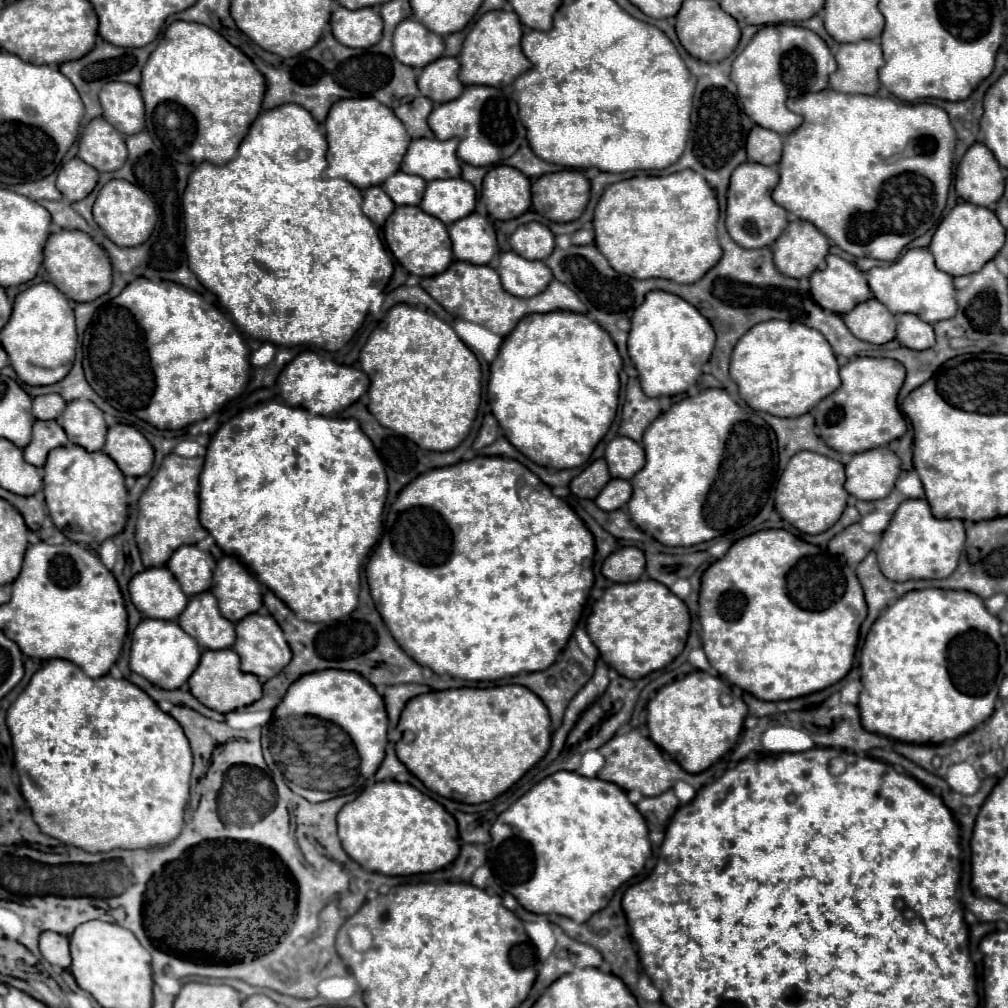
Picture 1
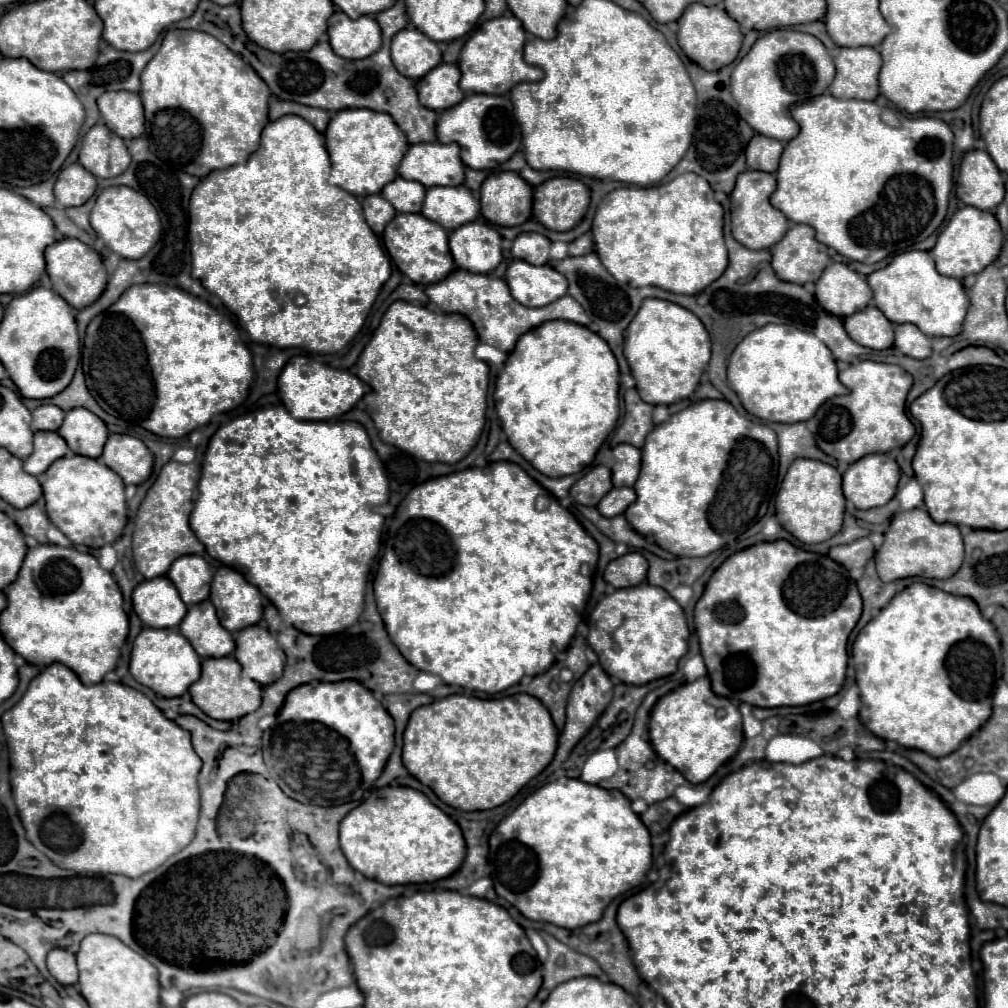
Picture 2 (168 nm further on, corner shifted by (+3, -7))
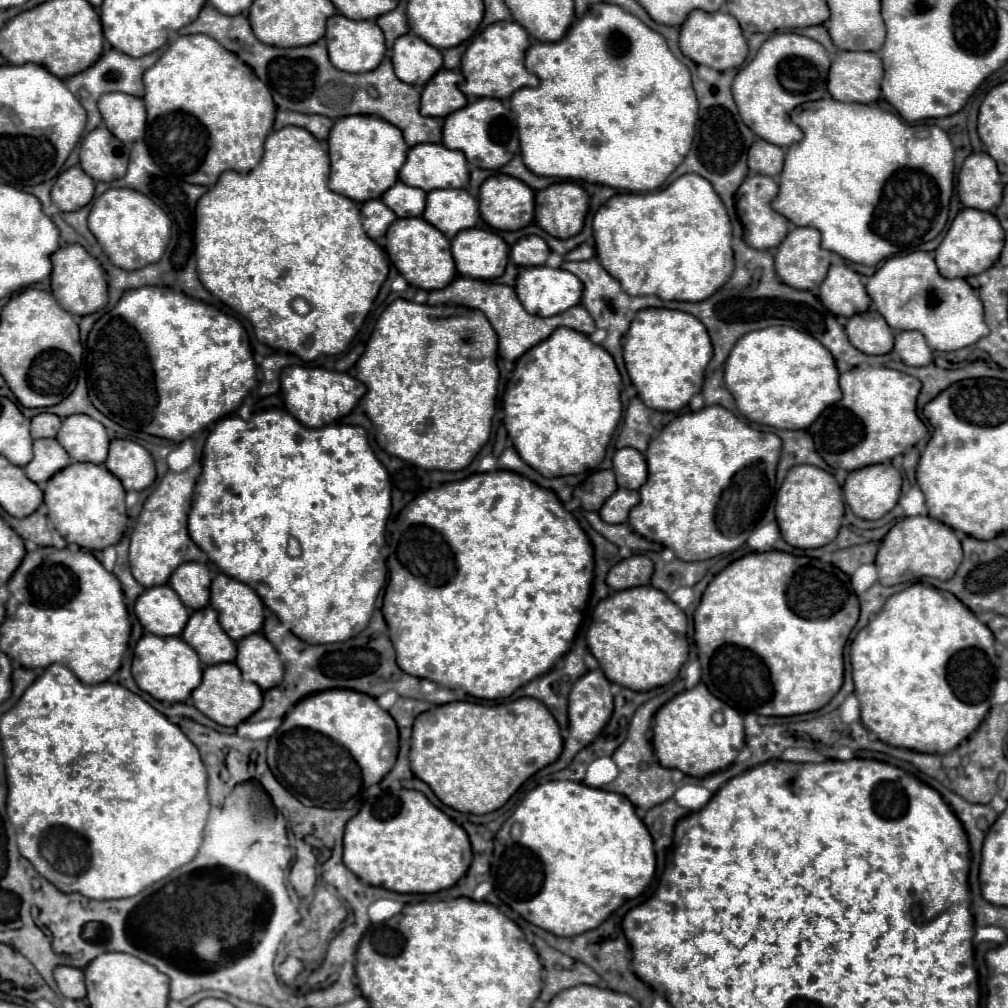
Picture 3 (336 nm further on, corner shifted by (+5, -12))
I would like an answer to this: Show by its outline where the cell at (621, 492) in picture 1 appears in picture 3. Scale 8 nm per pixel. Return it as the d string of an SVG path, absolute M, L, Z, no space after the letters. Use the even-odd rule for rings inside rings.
M617 489L601 507L599 515L607 523L627 523L629 511L639 503L639 493L631 489Z

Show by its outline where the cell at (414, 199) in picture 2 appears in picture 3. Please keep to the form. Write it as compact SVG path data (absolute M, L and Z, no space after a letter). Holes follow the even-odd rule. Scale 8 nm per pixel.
M401 181L395 183L381 199L397 217L419 217L427 205L427 193L423 193L423 189L411 189Z

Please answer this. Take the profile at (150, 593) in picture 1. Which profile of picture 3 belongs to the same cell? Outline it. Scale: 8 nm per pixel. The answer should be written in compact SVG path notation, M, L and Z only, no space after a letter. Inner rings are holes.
M159 585L145 589L135 603L135 615L147 633L169 637L181 635L183 625L187 625L189 609L175 597L169 585Z

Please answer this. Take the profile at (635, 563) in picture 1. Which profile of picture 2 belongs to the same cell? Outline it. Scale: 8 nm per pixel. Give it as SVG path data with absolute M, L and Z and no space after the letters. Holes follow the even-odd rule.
M629 552L609 562L603 572L603 578L615 588L627 588L641 584L645 580L645 574L647 574L647 560L639 552Z

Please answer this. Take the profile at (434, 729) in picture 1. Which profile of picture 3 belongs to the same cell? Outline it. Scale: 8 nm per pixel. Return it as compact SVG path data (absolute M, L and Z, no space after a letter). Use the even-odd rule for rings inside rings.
M521 697L511 703L481 705L469 701L455 701L433 707L421 713L413 725L411 737L411 769L415 777L423 779L441 803L463 813L491 813L507 803L507 799L539 769L557 761L563 751L563 737L555 717L549 709L533 697Z

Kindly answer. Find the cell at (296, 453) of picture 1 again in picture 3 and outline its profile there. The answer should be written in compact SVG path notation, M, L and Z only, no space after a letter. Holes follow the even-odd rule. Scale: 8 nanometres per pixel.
M269 409L247 421L235 415L217 421L205 441L203 473L195 485L187 531L223 573L251 585L291 633L311 645L323 645L347 641L367 627L377 595L387 581L381 547L389 513L389 473L369 447L363 427L307 429L291 413ZM291 537L301 545L299 557L287 553Z

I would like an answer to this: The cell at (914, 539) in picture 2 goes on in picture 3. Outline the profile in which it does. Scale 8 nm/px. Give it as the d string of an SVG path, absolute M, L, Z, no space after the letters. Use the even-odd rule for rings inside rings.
M905 517L897 521L881 541L875 565L881 585L899 585L921 577L935 577L943 581L951 579L961 565L961 559L961 541L951 527L931 517Z

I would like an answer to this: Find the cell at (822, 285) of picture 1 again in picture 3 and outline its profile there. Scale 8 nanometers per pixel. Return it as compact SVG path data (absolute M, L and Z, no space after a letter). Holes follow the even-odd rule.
M831 265L825 281L819 287L821 303L841 317L853 317L869 309L869 295L861 281L861 275L847 265Z

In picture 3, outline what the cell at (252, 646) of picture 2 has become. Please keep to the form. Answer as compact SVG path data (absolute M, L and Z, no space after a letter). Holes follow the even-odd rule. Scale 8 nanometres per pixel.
M253 633L251 637L243 637L243 641L237 641L237 651L235 663L245 679L257 683L263 691L279 685L283 679L283 663L265 635Z

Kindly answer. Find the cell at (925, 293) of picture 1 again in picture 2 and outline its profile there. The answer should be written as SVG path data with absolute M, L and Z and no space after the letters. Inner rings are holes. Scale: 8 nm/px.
M911 250L897 254L891 264L867 276L873 290L873 304L885 312L895 324L911 322L927 336L955 336L961 330L961 322L969 308L969 298L961 280L941 276L935 270L935 262L929 252Z

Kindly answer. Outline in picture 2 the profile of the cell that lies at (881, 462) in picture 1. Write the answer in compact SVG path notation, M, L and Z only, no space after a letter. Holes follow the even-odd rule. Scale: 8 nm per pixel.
M869 454L843 474L843 494L859 510L887 504L897 490L901 470L887 454Z

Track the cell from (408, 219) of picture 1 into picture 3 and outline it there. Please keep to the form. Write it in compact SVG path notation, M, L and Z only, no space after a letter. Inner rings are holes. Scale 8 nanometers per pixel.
M421 217L397 218L387 231L387 247L385 247L391 263L397 271L409 281L409 285L433 291L445 289L455 279L455 261L451 257L451 243L449 239L439 233L433 225L427 225Z

